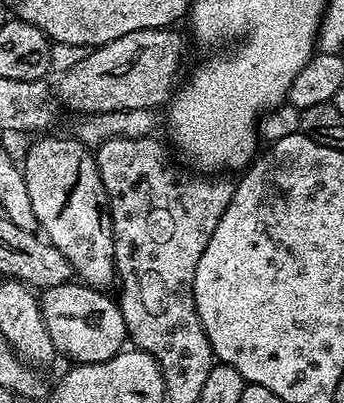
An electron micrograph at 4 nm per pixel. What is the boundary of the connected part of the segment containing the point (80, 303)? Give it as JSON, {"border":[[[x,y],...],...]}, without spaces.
{"border":[[[71,281],[64,285],[47,287],[41,292],[40,302],[42,305],[42,316],[44,325],[48,329],[48,337],[52,337],[52,345],[59,356],[67,355],[74,359],[75,364],[79,363],[103,363],[112,357],[116,357],[118,352],[127,346],[128,336],[122,311],[118,308],[117,302],[113,298],[106,296],[105,290],[88,287],[81,281]]]}

